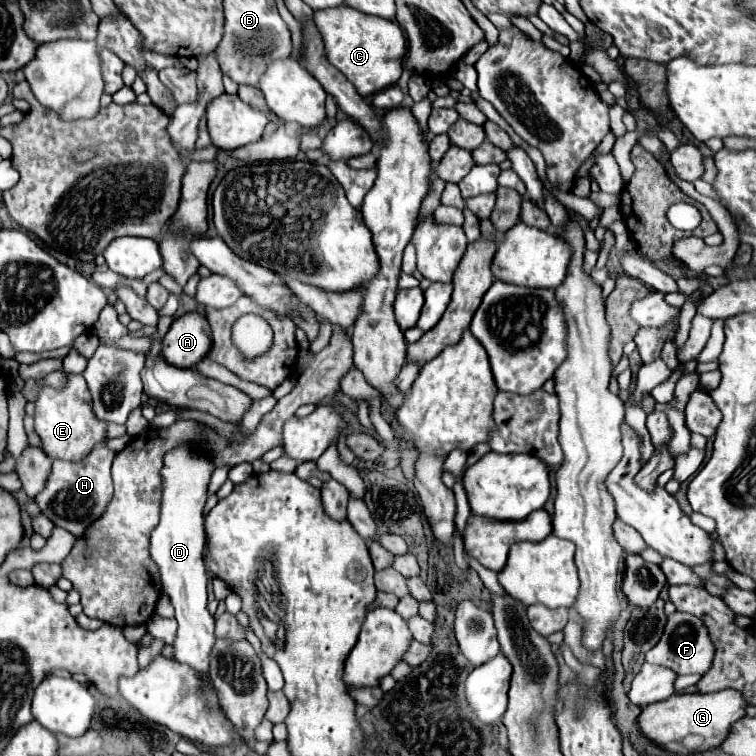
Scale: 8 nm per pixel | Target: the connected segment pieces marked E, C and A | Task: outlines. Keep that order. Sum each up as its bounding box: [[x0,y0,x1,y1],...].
[[35,375,107,461],[313,5,407,97],[163,313,211,367]]

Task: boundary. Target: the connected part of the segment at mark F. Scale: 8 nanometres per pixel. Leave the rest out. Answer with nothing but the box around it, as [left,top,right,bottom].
[645,613,715,675]

